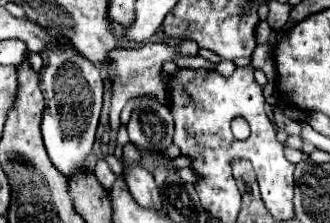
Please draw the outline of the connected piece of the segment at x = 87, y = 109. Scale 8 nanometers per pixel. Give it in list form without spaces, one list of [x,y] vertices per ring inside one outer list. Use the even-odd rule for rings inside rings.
[[[66,45],[64,53],[44,53],[40,89],[46,101],[46,109],[42,113],[40,131],[50,161],[60,173],[66,175],[66,179],[70,179],[70,175],[76,175],[78,169],[82,171],[86,167],[88,155],[92,153],[98,117],[102,109],[102,85],[102,71],[88,59],[80,57],[72,47]]]

